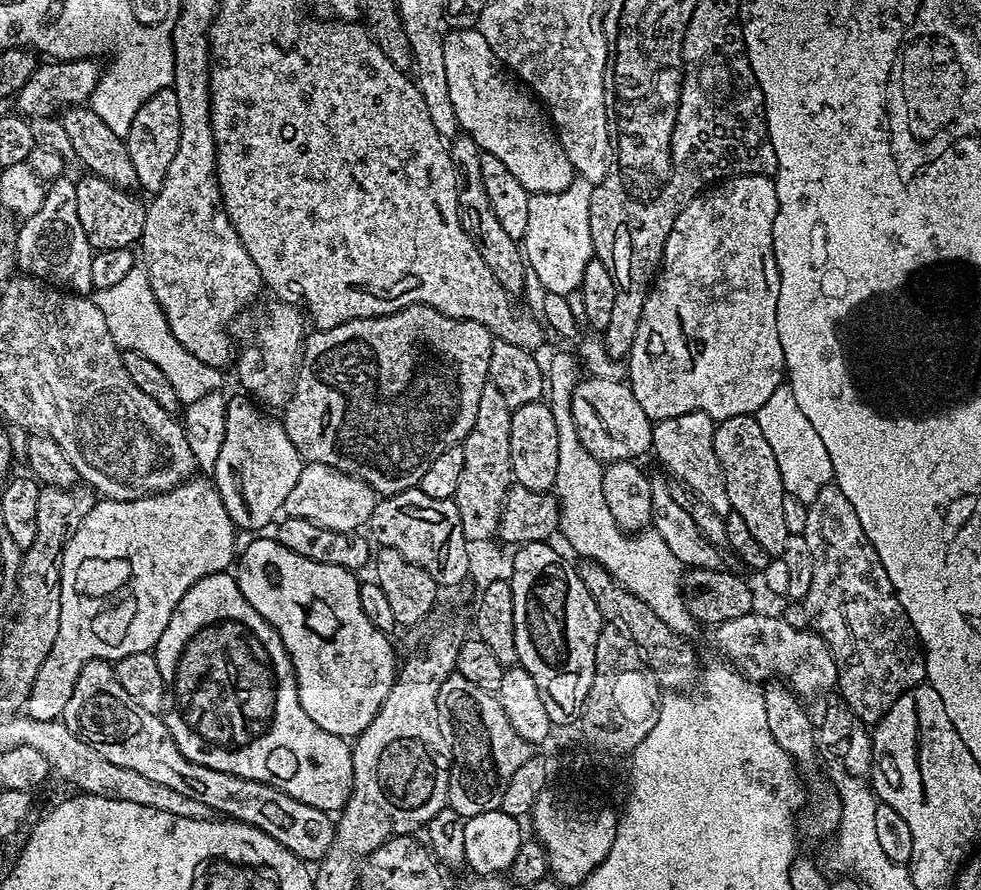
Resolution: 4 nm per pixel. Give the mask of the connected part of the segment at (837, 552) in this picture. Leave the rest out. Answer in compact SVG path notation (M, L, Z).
M830 483L818 490L818 498L807 506L806 526L802 534L806 538L806 546L810 546L810 558L814 558L814 579L798 606L801 614L809 620L807 623L828 643L836 663L835 687L840 699L865 726L874 726L904 692L925 683L922 645L906 610L902 610L902 602L898 602L894 586L866 530L862 530L862 522L858 522L858 514L854 514L854 506L850 506L850 498L846 498L835 483Z

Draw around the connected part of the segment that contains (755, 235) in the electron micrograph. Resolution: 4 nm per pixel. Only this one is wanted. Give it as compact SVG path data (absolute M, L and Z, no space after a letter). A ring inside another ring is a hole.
M729 176L721 179L719 182L713 183L707 190L701 192L700 195L695 196L695 198L678 214L678 218L674 222L674 226L670 230L670 234L664 243L664 259L660 265L660 271L656 279L652 281L652 287L648 289L646 306L642 306L642 322L638 322L638 334L634 338L632 352L626 358L626 365L628 364L628 376L626 375L627 383L631 387L634 398L638 398L638 406L642 406L642 410L646 410L646 414L652 421L659 422L662 420L669 420L675 416L690 414L691 412L704 412L711 420L717 422L725 420L726 418L734 418L735 416L750 416L755 414L755 412L762 407L766 402L766 398L770 398L770 394L774 394L774 390L778 390L785 383L786 369L784 367L784 355L782 354L782 338L778 338L778 290L780 289L780 275L778 274L776 255L774 254L774 220L777 214L778 190L776 189L776 181L771 176Z

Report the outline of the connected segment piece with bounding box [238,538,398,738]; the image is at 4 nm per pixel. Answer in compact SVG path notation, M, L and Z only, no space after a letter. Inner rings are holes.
M275 538L256 540L243 552L244 549L238 556L238 564L240 560L240 572L238 571L240 589L246 598L246 602L250 602L250 606L254 606L254 610L258 610L258 614L262 614L262 618L266 618L269 626L280 635L284 649L288 651L288 656L292 659L292 670L296 674L298 698L302 702L302 710L306 710L306 714L310 714L313 722L330 734L345 738L359 736L360 733L366 730L366 726L370 726L370 722L383 706L386 694L390 694L392 685L396 683L398 660L396 662L396 652L392 649L391 642L388 641L391 639L374 626L370 626L370 618L366 618L366 614L362 614L362 602L360 601L361 581L358 579L357 573L347 572L342 566L326 566L322 562L310 562L310 558L302 558L302 554L294 554L294 550L286 550L286 546L279 544Z

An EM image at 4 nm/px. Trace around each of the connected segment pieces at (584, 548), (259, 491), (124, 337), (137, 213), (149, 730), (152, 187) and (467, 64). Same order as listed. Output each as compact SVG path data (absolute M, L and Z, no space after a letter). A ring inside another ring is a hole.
M560 352L546 364L546 380L550 385L550 403L554 422L558 422L558 474L555 495L560 495L560 528L577 557L596 560L619 584L629 588L635 596L672 632L688 634L694 618L688 612L682 591L682 565L662 542L655 530L635 533L634 538L614 520L603 496L604 468L601 461L584 446L574 419L574 393L582 379L580 364L568 352Z
M247 395L244 396L232 396L228 400L225 441L218 453L214 483L226 506L226 514L237 529L264 528L277 519L286 502L286 494L294 490L302 457L294 442L290 442L283 423L263 416L255 408L257 405Z
M143 267L132 268L130 274L126 274L126 278L121 278L116 285L96 292L94 299L100 311L99 319L106 322L106 330L110 330L116 347L121 350L134 350L150 358L150 362L154 362L154 366L158 366L158 370L166 374L170 386L174 386L174 394L178 394L181 405L188 405L221 387L221 369L206 366L206 362L198 362L198 358L194 358L194 354L190 354L190 350L186 350L186 346L182 346L182 342L174 338L154 298L154 290L150 290L148 273Z
M84 174L81 177L76 180L78 222L82 222L82 234L86 234L86 242L90 242L90 246L97 252L132 248L142 234L145 201L132 196L136 194L127 188L106 182L106 178L101 176Z
M104 658L84 663L62 719L74 735L94 746L102 758L117 766L126 766L126 770L135 770L150 778L150 782L162 782L162 786L170 786L170 790L178 790L178 794L186 794L186 798L198 798L198 802L210 806L213 813L221 817L241 820L243 824L270 834L270 838L305 862L319 862L332 849L336 829L329 813L306 806L306 802L298 798L290 798L290 794L273 784L240 778L190 762L190 758L178 750L163 719L157 713L142 710L142 706L132 701L118 682L115 667L107 664Z
M163 88L150 94L150 98L146 98L142 106L138 106L138 114L134 114L134 122L130 122L130 130L126 137L130 162L134 162L137 185L141 189L144 187L148 194L162 190L162 182L166 182L170 162L174 162L174 153L178 150L179 137L180 115L176 89Z
M475 27L449 31L444 38L444 57L454 114L480 151L499 158L529 194L564 191L574 179L570 158L541 105L509 75L494 50L490 50L490 42Z

